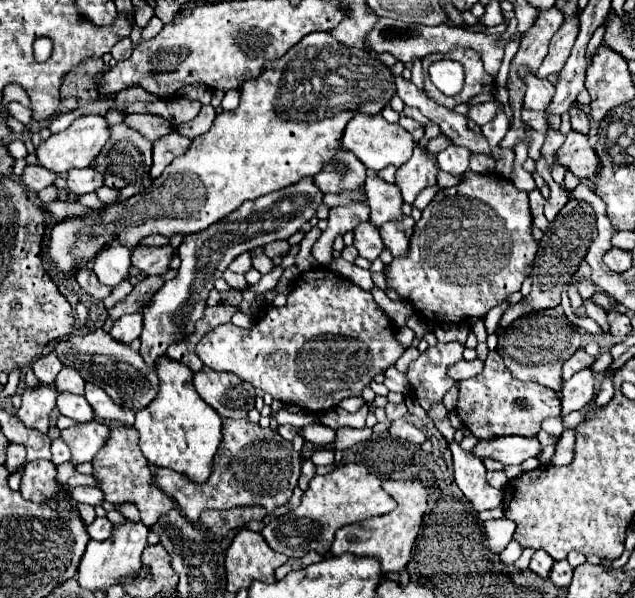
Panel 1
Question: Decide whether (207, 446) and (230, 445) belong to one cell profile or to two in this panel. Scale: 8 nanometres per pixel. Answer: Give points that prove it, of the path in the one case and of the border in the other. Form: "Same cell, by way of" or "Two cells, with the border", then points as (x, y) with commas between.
Two cells, with the border (151, 468), (172, 468), (177, 472), (186, 474), (193, 482), (203, 483), (206, 481), (208, 475), (211, 475), (213, 460), (222, 440), (222, 419)

